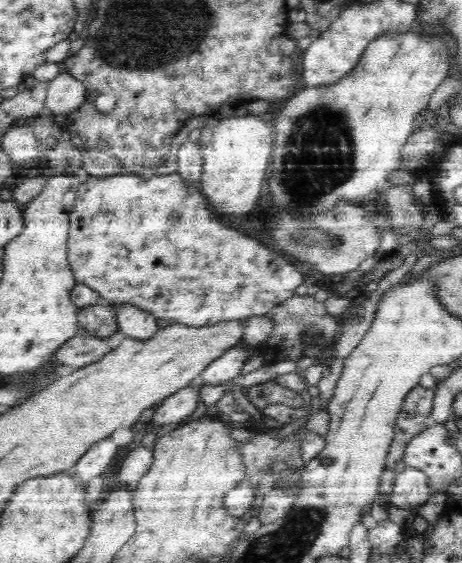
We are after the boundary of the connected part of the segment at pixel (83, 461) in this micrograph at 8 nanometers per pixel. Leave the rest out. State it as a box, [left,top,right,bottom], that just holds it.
[71,437,118,480]

